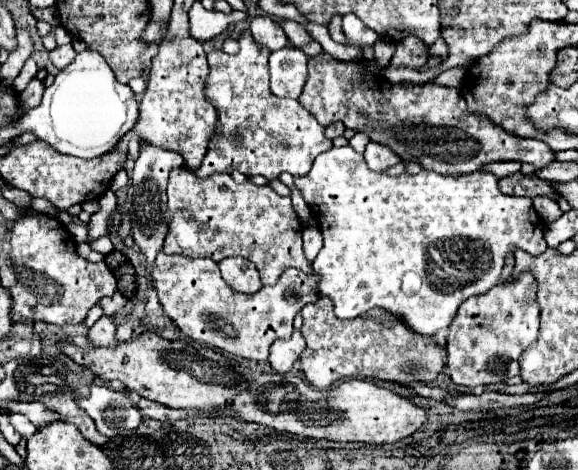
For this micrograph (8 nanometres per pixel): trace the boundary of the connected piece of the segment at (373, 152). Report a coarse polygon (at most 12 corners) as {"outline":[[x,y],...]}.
{"outline":[[370,142],[364,158],[370,170],[386,172],[402,158],[384,144]]}

